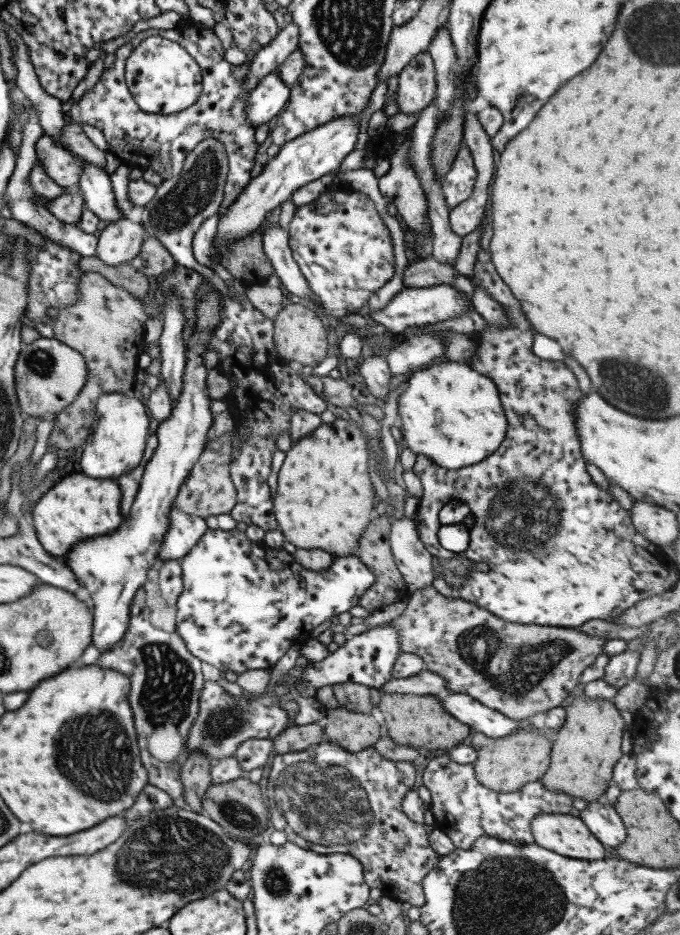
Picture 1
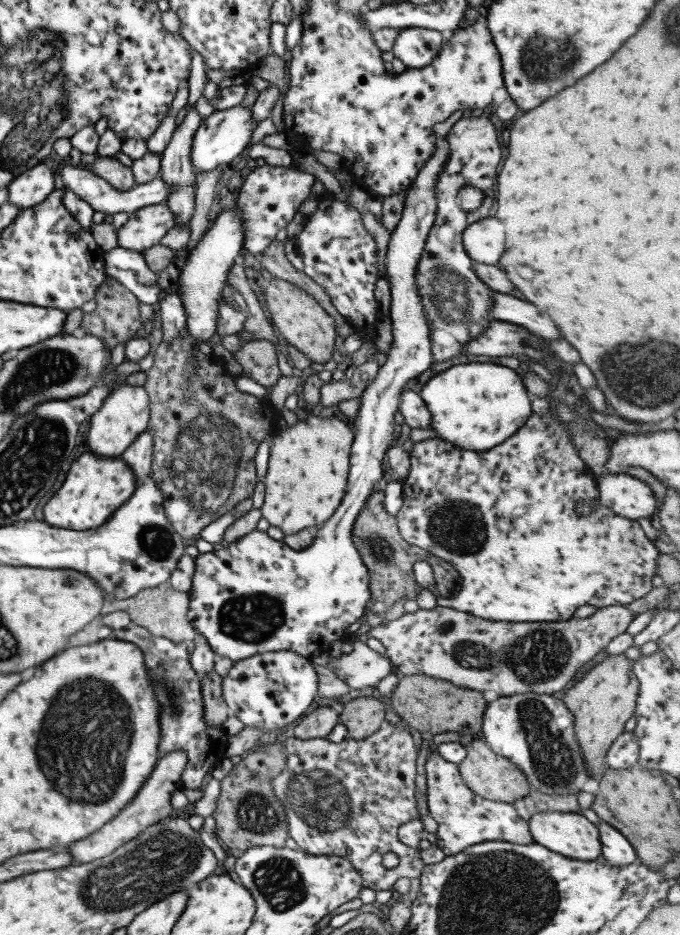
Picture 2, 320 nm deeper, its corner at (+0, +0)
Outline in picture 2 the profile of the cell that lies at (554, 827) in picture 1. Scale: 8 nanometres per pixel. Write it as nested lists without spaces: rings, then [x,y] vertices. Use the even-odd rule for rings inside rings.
[[[540,812],[529,817],[529,832],[533,836],[532,842],[549,848],[551,852],[557,852],[561,856],[567,858],[575,858],[575,860],[595,860],[600,859],[599,852],[599,836],[597,836],[597,828],[585,820],[580,812]]]

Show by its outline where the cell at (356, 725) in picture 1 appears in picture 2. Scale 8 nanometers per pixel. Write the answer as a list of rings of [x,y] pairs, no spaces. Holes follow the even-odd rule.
[[[371,696],[353,698],[341,705],[338,722],[346,728],[346,738],[361,740],[385,723],[385,709],[383,702]]]

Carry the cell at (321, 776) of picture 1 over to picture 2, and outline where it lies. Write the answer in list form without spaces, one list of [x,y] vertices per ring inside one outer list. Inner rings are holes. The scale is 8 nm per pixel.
[[[384,723],[373,734],[353,740],[345,738],[333,743],[326,738],[313,737],[301,740],[287,737],[283,740],[286,752],[286,767],[273,777],[275,796],[282,802],[288,825],[287,834],[297,849],[313,856],[338,856],[346,858],[349,864],[359,872],[361,886],[374,892],[390,890],[397,878],[417,878],[424,864],[419,849],[401,844],[397,839],[397,828],[407,820],[419,819],[415,810],[413,781],[415,766],[421,750],[419,738],[393,724]],[[394,852],[398,863],[391,869],[381,865],[381,856]]]

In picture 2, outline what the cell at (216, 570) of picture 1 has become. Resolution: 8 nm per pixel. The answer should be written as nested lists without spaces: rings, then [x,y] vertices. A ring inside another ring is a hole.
[[[435,138],[433,155],[424,162],[406,189],[401,217],[390,233],[384,264],[390,289],[388,317],[393,342],[385,358],[380,361],[375,378],[360,395],[359,409],[353,419],[355,433],[348,458],[347,490],[341,504],[337,506],[333,516],[317,532],[314,531],[314,539],[306,549],[289,548],[283,541],[279,542],[265,532],[253,529],[220,550],[198,553],[193,560],[194,572],[187,591],[189,603],[186,618],[194,632],[205,638],[215,656],[226,656],[234,663],[257,653],[289,650],[310,658],[313,652],[328,652],[331,642],[347,637],[347,627],[364,614],[365,604],[369,601],[369,576],[363,561],[359,559],[357,549],[353,546],[351,527],[359,509],[364,507],[365,499],[368,499],[369,493],[377,486],[383,474],[381,466],[385,464],[384,452],[394,439],[393,414],[398,410],[401,390],[408,387],[413,378],[432,363],[429,329],[422,313],[421,296],[417,294],[414,285],[414,272],[426,236],[437,214],[434,184],[448,155],[449,145],[447,150],[440,149],[436,146]]]

